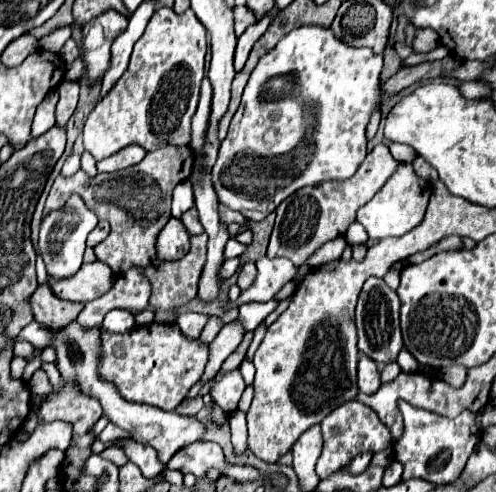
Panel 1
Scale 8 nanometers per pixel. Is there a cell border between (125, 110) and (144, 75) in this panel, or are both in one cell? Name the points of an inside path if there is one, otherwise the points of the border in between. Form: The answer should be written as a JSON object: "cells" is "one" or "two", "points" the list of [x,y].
{"cells":"one","points":[[131,103]]}

